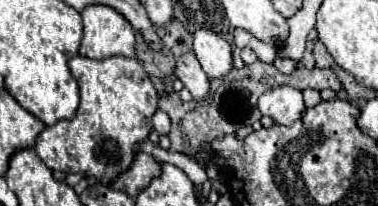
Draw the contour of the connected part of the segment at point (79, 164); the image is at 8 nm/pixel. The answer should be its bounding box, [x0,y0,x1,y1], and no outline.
[35,55,159,185]

